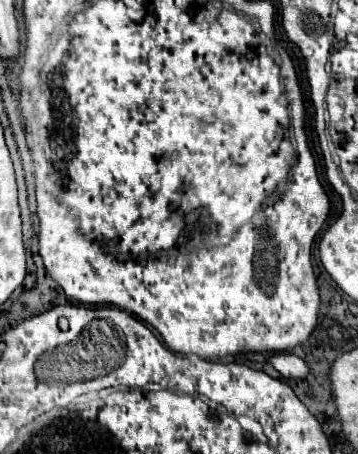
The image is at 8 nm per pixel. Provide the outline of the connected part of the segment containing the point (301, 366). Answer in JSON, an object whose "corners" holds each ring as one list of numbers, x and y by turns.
{"corners":[[277,353,277,355,271,355,267,361,287,379,301,379,309,373,307,363,293,353]]}

